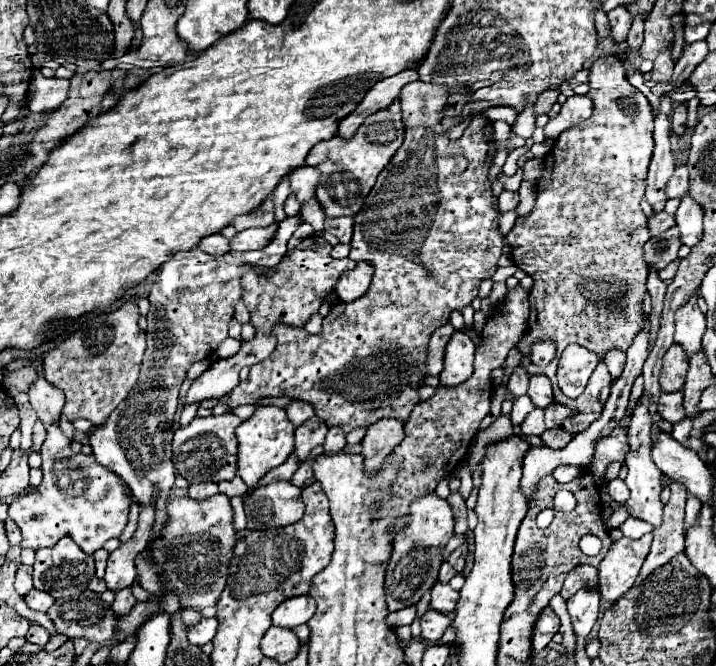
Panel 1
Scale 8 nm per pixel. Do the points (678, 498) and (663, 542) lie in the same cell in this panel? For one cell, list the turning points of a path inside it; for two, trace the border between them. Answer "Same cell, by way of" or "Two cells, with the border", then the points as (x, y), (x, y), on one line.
Same cell, by way of (667, 519)

